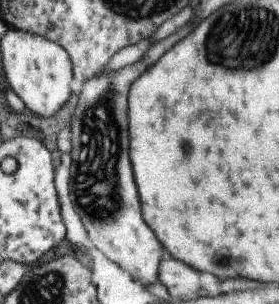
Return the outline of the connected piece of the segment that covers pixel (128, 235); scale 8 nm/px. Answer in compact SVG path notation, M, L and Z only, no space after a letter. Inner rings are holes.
M191 16L182 22L174 33L150 44L136 62L107 73L94 74L83 81L81 89L77 93L78 99L76 99L74 112L71 113L69 119L71 146L66 150L71 159L68 181L69 199L84 226L88 239L87 246L92 252L102 254L119 268L127 271L133 280L139 281L144 287L147 283L157 281L157 269L159 261L163 259L164 249L142 219L136 187L134 187L130 165L128 165L127 93L131 83L148 66L152 65L179 39L192 31L196 21L189 21L190 19L192 19Z

